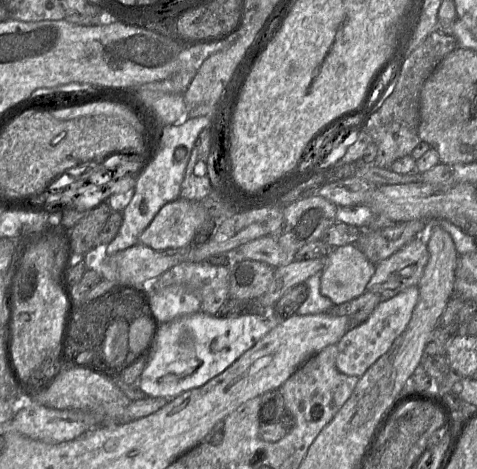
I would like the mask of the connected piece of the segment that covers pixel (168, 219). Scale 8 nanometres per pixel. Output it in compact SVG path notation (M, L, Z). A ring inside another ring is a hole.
M179 197L165 204L139 237L139 243L154 250L181 248L191 244L199 228L208 225L211 217L201 201L190 201Z

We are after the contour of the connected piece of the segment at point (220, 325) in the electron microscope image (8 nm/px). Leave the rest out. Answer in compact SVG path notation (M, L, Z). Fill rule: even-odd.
M203 311L161 323L149 350L149 361L138 385L149 397L172 399L198 388L222 373L272 328L272 317L242 315L223 317Z

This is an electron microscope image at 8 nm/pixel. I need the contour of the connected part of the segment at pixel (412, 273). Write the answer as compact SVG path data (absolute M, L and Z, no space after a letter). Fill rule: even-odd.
M425 235L414 238L389 258L375 264L375 273L366 286L366 292L377 294L381 301L388 300L408 287L417 286L429 260Z

